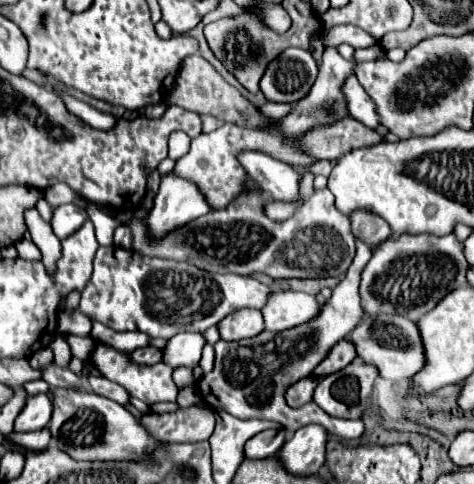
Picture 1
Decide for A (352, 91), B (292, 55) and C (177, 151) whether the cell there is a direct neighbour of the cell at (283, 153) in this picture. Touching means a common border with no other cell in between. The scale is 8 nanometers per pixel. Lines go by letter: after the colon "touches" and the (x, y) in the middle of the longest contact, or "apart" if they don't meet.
A: touches (343, 95)
B: touches (310, 88)
C: touches (187, 151)

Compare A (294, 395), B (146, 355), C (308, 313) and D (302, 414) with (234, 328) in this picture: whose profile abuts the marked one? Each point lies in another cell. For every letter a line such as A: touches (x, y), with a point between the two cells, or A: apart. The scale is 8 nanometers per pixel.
A: apart
B: apart
C: touches (263, 318)
D: touches (242, 339)

